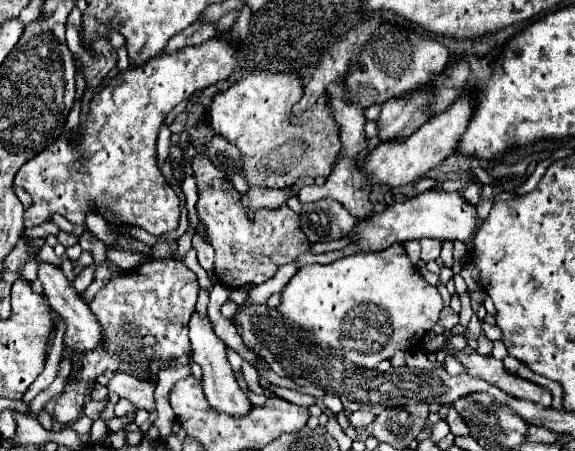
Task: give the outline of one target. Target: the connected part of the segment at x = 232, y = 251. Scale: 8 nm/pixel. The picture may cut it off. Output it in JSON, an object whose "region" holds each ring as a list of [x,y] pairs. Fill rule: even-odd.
{"region":[[[199,151],[193,157],[191,167],[199,187],[197,213],[207,225],[207,237],[215,249],[215,275],[219,283],[227,287],[259,285],[271,279],[281,265],[295,261],[303,253],[311,253],[311,241],[305,239],[299,215],[289,205],[281,205],[279,209],[261,209],[249,217],[239,203],[239,193],[229,191],[231,183],[223,179],[205,151]]]}

